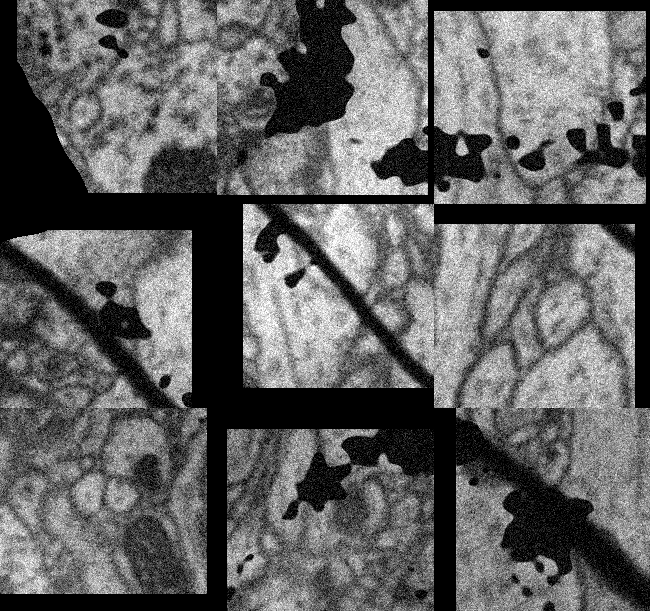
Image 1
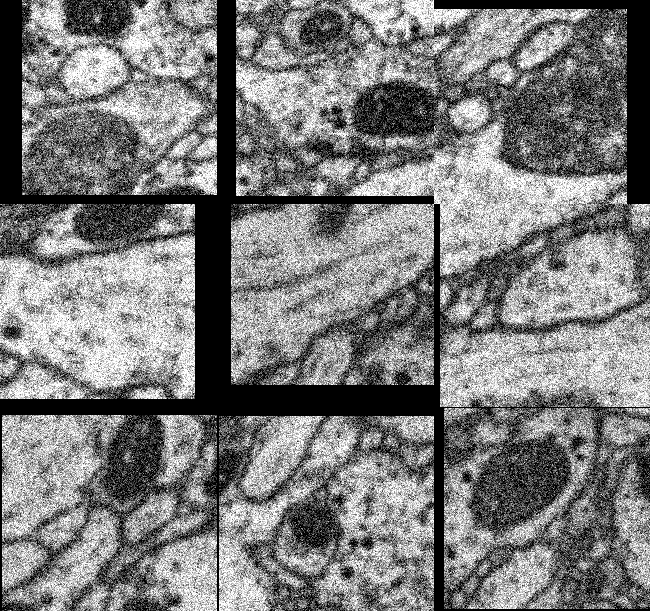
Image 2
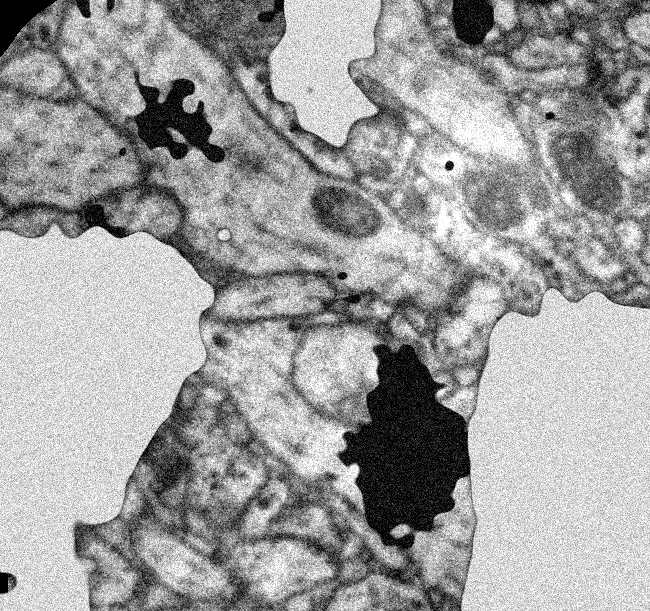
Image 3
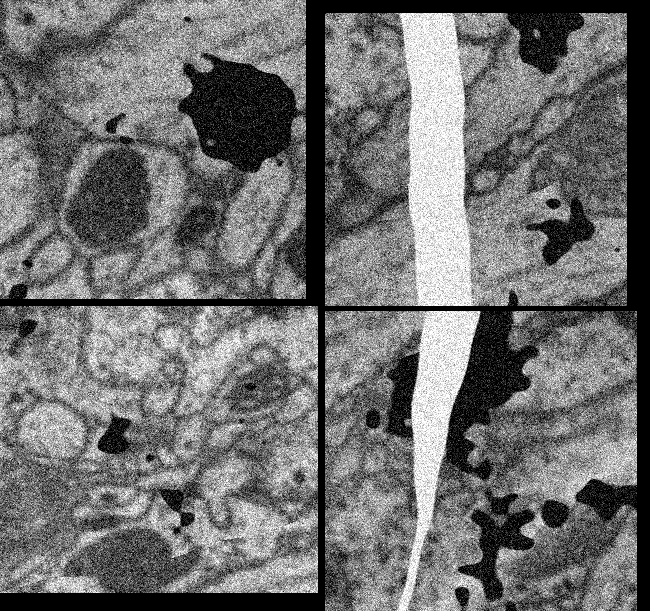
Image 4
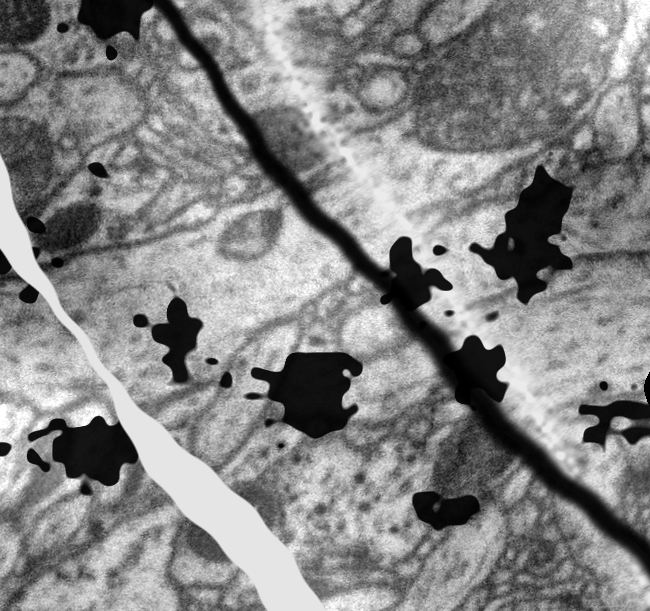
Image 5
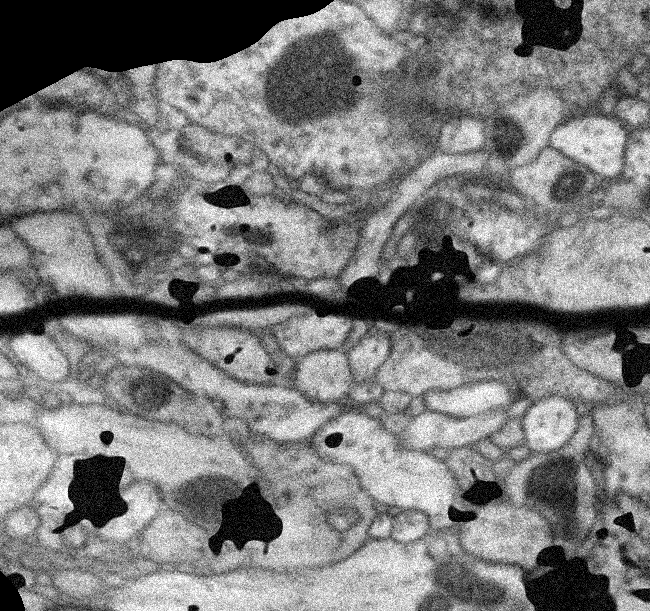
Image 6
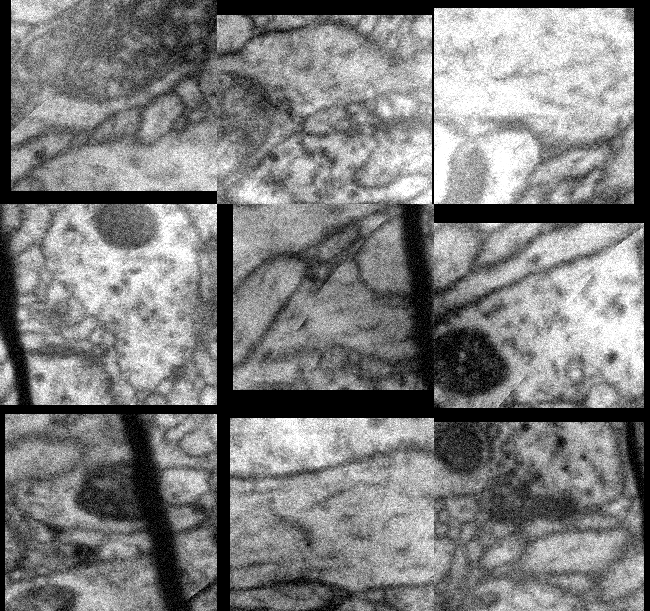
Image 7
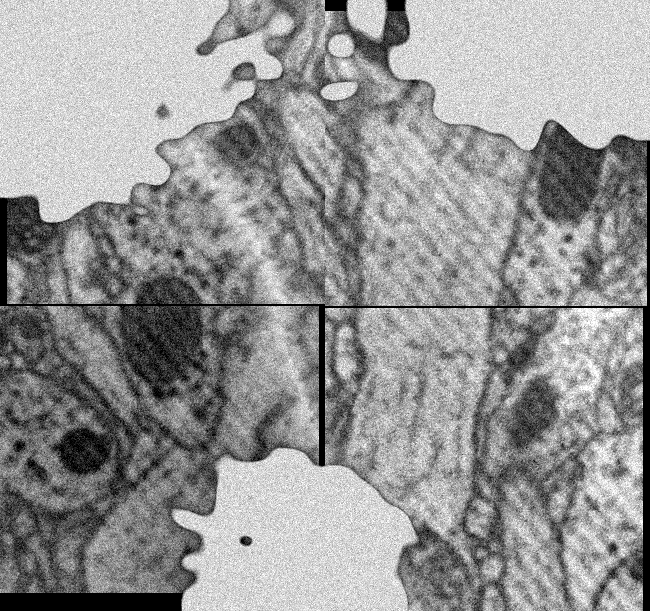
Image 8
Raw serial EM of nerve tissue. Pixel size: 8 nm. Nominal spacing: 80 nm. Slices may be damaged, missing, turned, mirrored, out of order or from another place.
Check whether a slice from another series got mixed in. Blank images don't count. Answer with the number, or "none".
6

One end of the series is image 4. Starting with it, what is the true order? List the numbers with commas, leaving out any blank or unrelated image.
4, 8, 2, 5, 7, 3, 1

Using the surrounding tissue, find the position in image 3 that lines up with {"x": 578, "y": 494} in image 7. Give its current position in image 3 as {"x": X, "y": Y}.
{"x": 198, "y": 508}

